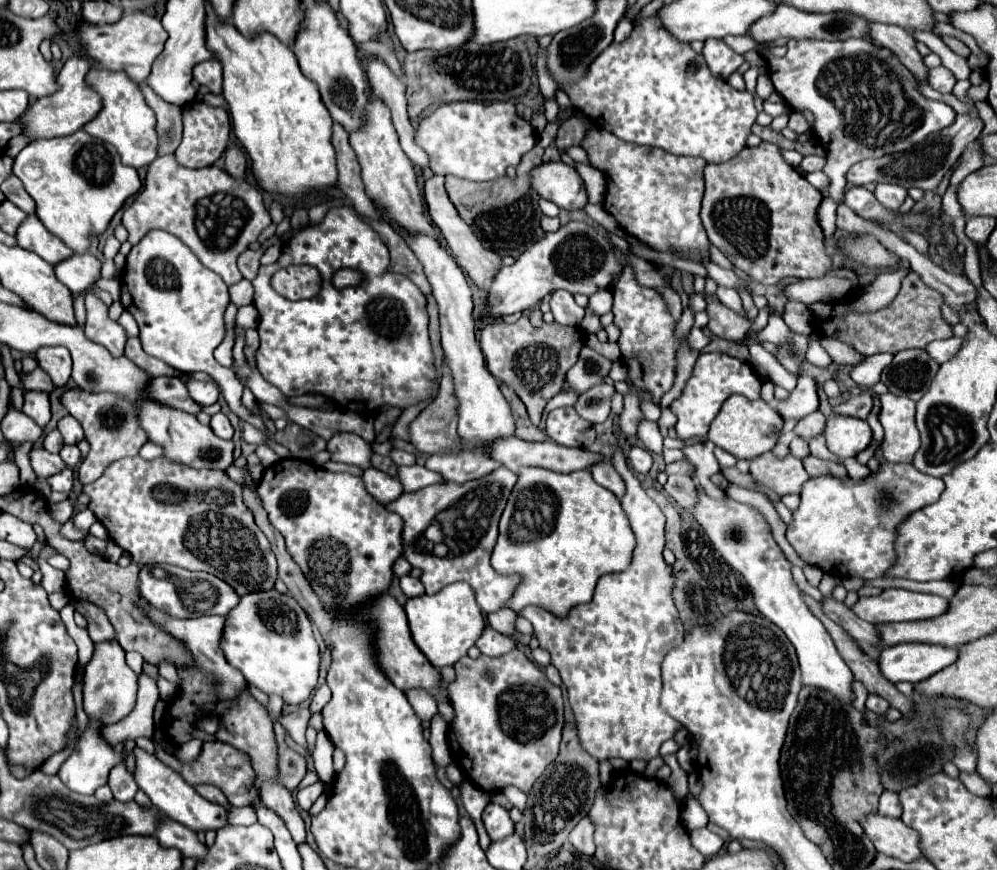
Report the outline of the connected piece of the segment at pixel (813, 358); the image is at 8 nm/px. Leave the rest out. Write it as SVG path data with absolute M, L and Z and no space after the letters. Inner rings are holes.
M812 333L812 335L810 335L808 351L806 351L806 359L808 359L812 365L828 367L828 365L832 363L832 359L830 359L830 355L824 351L824 347L820 345L820 339L822 339L820 333Z

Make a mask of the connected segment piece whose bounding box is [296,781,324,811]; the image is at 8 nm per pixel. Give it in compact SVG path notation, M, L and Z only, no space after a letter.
M316 781L314 785L310 785L310 787L304 787L304 789L298 789L298 793L296 793L296 799L298 799L298 805L302 807L302 809L310 809L312 807L312 803L322 795L322 791L324 791L324 783L322 781Z

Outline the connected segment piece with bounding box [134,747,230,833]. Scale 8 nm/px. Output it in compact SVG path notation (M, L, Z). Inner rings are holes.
M138 747L134 749L134 753L136 753L136 773L134 773L136 783L138 783L138 787L150 797L152 805L154 805L162 815L166 815L166 817L170 817L170 819L174 819L174 821L178 821L178 823L190 827L190 829L196 831L196 833L198 833L198 831L202 831L202 833L206 833L206 831L218 831L218 829L230 825L230 823L228 823L228 807L222 807L222 805L218 805L218 803L210 803L208 799L202 799L202 797L194 791L192 785L188 785L188 783L186 783L178 773L174 773L170 767L166 767L164 763L160 763L154 755L148 755L148 753L144 753L144 751L138 749Z

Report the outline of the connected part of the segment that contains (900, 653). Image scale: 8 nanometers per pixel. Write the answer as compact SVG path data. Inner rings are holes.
M902 643L880 651L878 667L890 683L918 683L954 663L956 649L946 649L928 643Z

